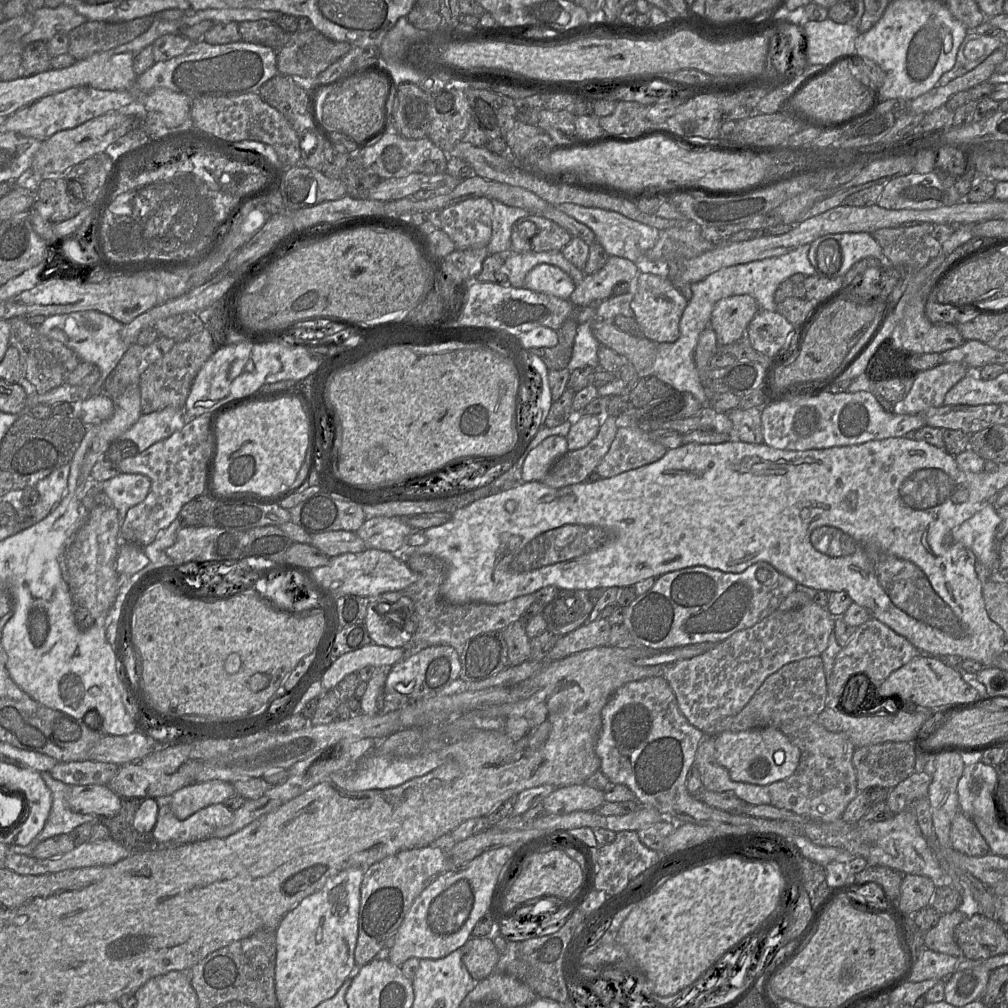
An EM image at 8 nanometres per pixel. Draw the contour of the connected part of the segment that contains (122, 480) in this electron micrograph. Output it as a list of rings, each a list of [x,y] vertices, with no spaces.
[[[119,473],[99,485],[119,513],[120,526],[128,510],[141,503],[148,495],[151,480],[142,474]]]

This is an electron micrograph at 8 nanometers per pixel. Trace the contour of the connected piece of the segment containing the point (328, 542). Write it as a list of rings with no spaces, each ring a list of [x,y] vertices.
[[[327,531],[311,535],[311,537],[311,545],[330,557],[366,550],[365,542],[354,531]]]

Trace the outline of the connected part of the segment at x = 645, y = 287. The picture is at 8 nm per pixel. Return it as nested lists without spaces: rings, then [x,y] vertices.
[[[642,267],[630,305],[644,337],[657,344],[675,342],[680,335],[680,320],[687,304],[688,301],[667,276],[657,269]]]

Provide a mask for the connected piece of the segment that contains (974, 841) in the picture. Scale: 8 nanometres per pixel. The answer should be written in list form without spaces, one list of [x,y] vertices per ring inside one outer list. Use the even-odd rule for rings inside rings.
[[[959,811],[952,820],[950,839],[952,847],[968,856],[985,856],[990,853],[989,845],[974,822]]]

